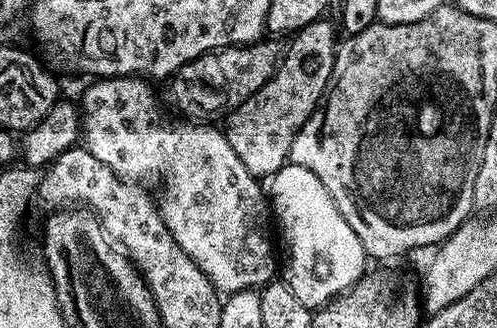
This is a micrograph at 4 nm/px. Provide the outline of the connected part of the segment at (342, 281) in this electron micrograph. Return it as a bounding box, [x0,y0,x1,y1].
[269,162,365,310]

